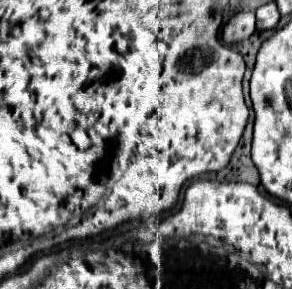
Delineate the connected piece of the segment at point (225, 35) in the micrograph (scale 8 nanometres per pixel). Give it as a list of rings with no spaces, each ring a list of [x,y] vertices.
[[[238,12],[222,28],[222,40],[226,44],[236,44],[236,42],[250,38],[254,34],[254,30],[256,30],[254,12]]]

